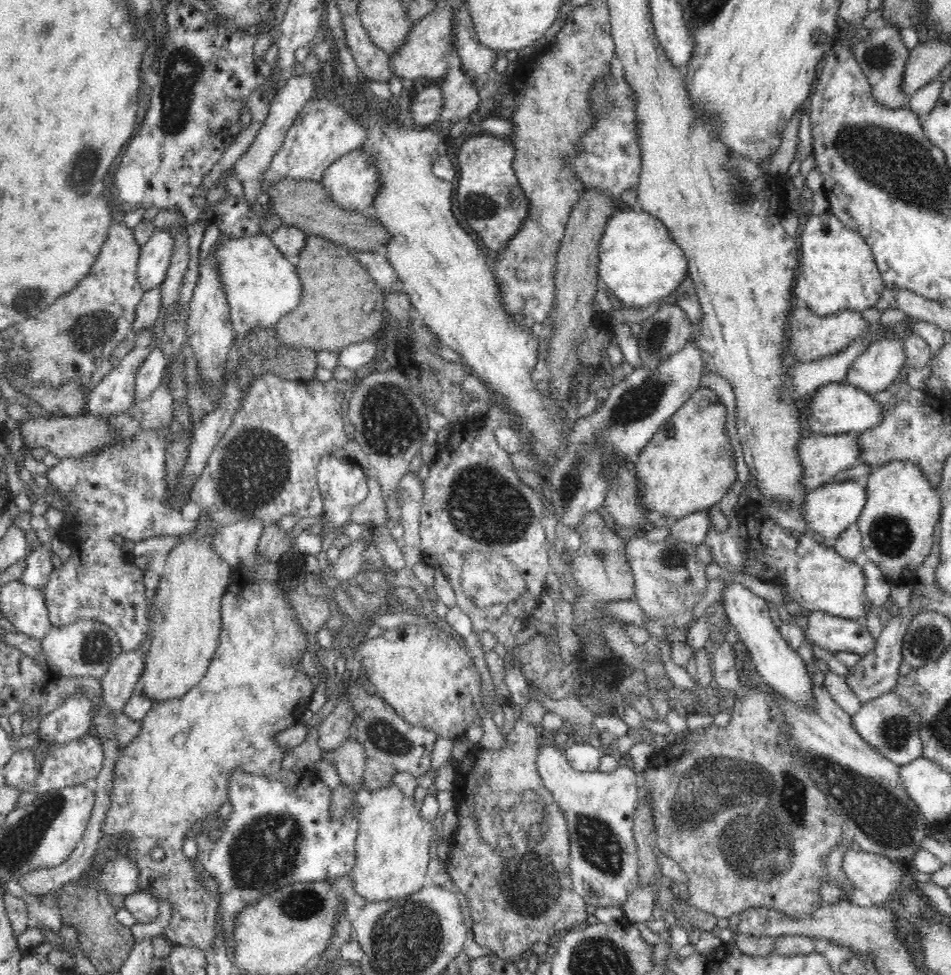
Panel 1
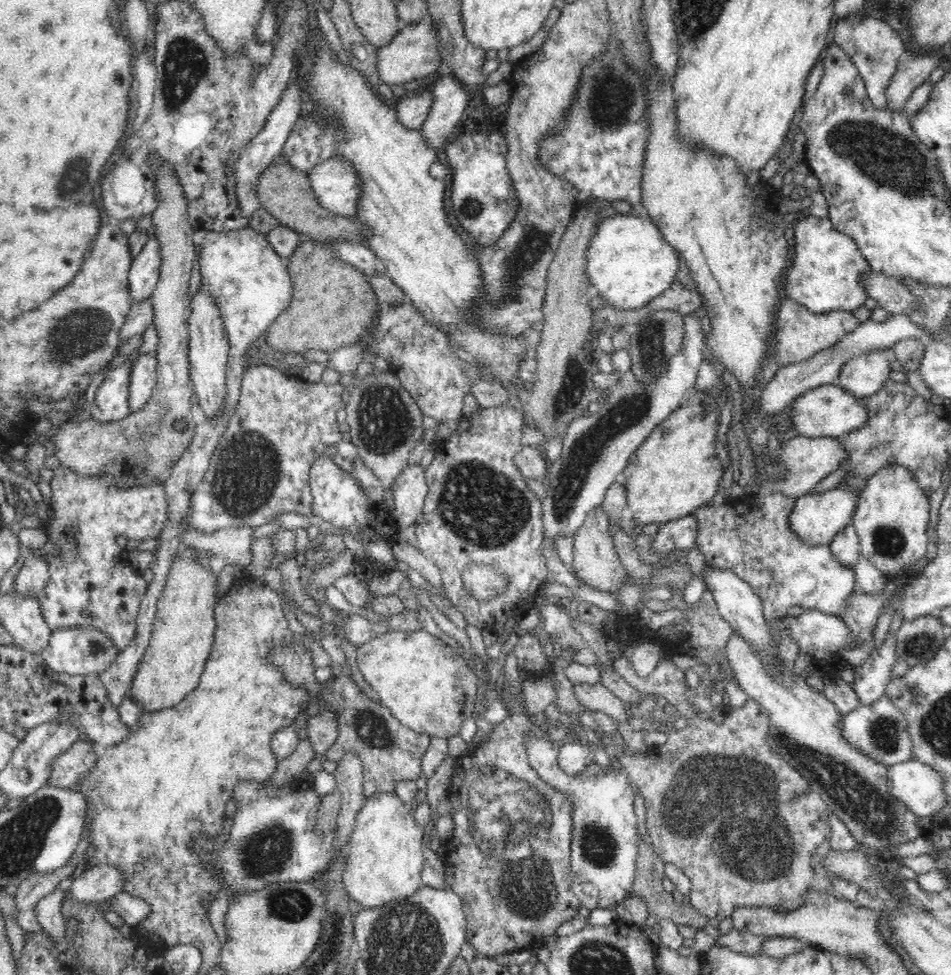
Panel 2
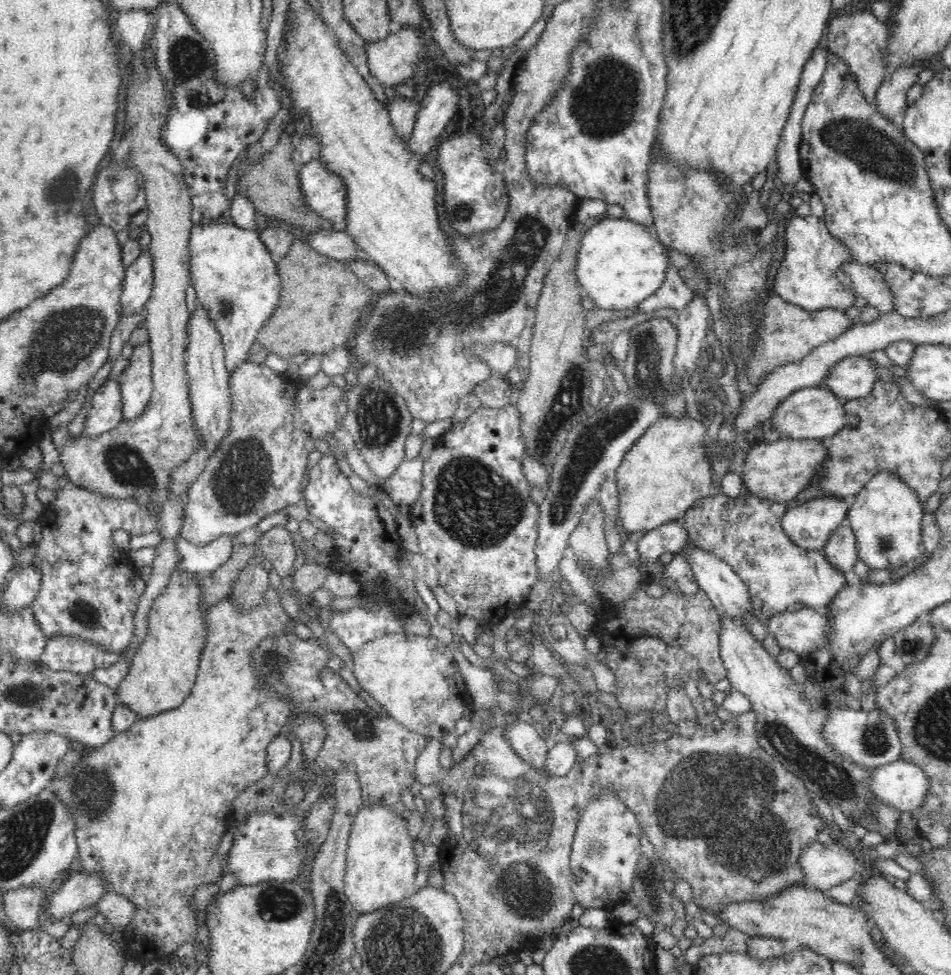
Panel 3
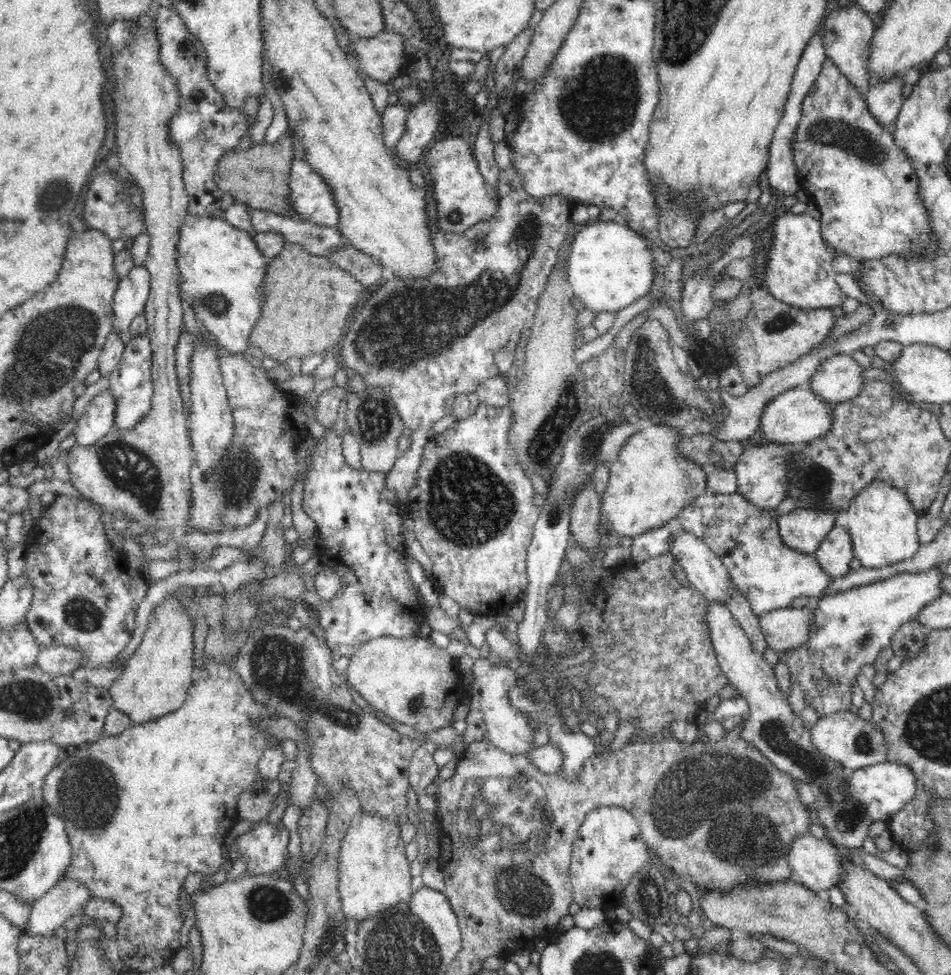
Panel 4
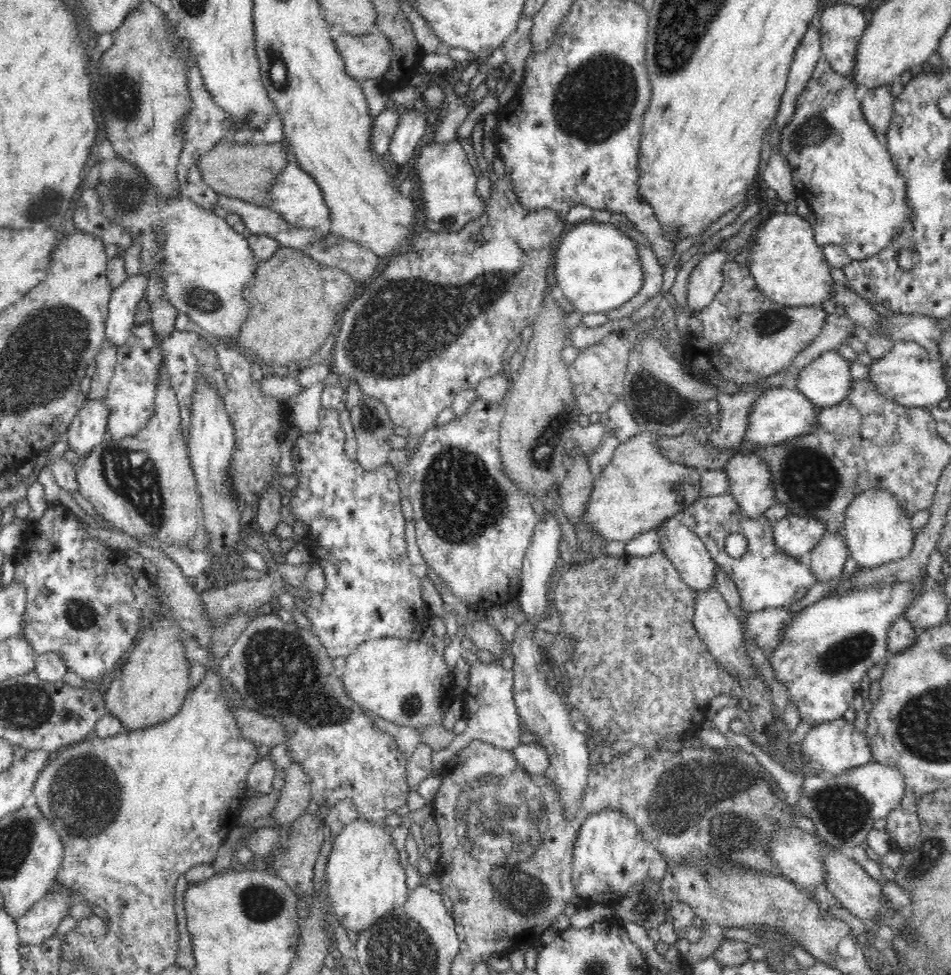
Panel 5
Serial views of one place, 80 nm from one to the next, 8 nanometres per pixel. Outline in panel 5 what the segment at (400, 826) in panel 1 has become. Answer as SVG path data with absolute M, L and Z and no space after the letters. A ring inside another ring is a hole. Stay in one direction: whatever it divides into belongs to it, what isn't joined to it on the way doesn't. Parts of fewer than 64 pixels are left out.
M362 818L344 826L344 830L334 840L332 852L328 856L325 868L326 879L328 879L328 893L331 910L333 914L347 930L347 932L360 933L370 928L374 922L384 914L404 906L409 890L406 885L405 870L400 865L399 851L393 845L392 832L385 826L370 826L367 820Z

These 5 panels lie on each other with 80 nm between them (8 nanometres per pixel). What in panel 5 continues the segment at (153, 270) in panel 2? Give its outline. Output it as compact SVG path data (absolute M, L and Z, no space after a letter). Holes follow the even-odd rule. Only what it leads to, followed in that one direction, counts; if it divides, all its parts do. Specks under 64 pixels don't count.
M139 273L126 280L111 292L106 317L106 339L114 347L123 346L135 327L140 299L146 294L149 279Z

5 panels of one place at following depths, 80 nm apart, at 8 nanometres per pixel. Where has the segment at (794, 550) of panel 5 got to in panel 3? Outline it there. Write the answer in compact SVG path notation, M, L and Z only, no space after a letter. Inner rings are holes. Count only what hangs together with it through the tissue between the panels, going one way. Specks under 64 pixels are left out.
M824 496L808 498L806 503L800 506L790 507L782 517L781 525L790 540L796 545L806 550L821 550L831 534L847 518L847 499L836 498L835 496Z

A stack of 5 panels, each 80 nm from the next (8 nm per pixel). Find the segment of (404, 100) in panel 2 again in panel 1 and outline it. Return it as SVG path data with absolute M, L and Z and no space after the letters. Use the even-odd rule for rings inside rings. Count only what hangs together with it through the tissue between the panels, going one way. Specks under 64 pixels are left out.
M430 82L416 97L410 100L410 120L416 126L428 126L438 118L439 112L443 109L441 88L437 82Z

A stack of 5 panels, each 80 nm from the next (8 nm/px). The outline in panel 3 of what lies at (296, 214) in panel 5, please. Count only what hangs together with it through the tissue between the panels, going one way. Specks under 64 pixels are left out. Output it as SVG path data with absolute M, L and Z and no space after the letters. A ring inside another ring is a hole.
M318 159L297 165L304 202L324 220L341 224L347 218L344 181Z

